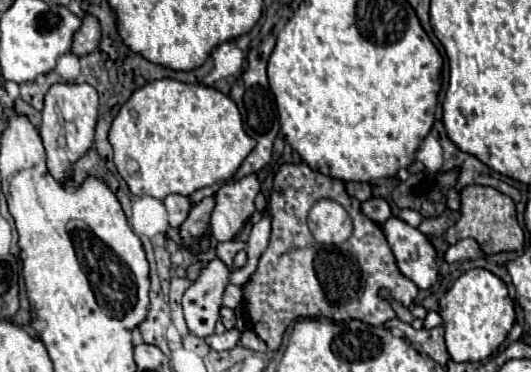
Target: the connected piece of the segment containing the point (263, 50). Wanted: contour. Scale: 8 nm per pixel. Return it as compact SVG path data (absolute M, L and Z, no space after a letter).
M272 36L264 38L258 48L252 48L248 52L248 68L240 74L240 78L230 88L230 98L236 102L236 106L240 110L240 116L244 118L246 134L256 140L254 150L248 154L248 158L242 162L242 166L230 178L230 182L236 182L236 180L240 180L244 176L250 176L250 174L258 174L272 160L272 144L274 144L274 138L280 132L280 122L278 122L278 110L276 110L274 94L272 94L272 90L268 86L268 78L266 78L266 62L268 62L268 56L270 56L272 48L274 48L274 38Z

